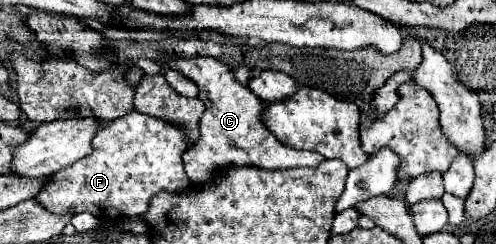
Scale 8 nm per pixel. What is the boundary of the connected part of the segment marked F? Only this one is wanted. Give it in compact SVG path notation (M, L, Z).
M132 111L104 125L94 137L92 155L54 173L36 199L54 213L64 213L68 209L74 213L88 211L102 221L136 217L148 209L150 197L158 191L178 191L190 183L184 173L182 155L192 145L186 133L174 123Z

